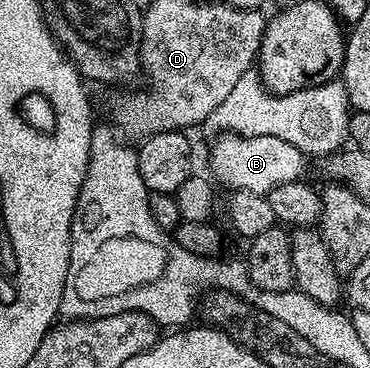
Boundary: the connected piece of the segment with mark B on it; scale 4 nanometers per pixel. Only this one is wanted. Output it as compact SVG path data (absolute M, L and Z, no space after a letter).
M225 132L217 135L215 139L212 144L211 175L217 181L220 179L228 190L241 188L254 190L254 194L267 194L274 186L282 186L282 182L294 182L305 175L305 153L290 146L290 142L282 142L282 138L236 136L232 132Z

